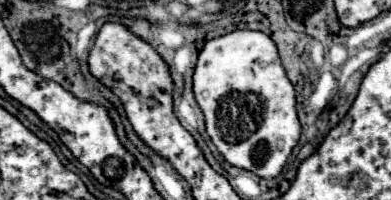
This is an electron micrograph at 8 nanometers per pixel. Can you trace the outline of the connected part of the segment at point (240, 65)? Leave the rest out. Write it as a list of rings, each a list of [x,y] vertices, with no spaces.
[[[245,29],[207,41],[195,65],[193,91],[205,113],[207,133],[227,163],[263,179],[281,173],[299,141],[301,123],[295,109],[295,89],[269,35]]]

